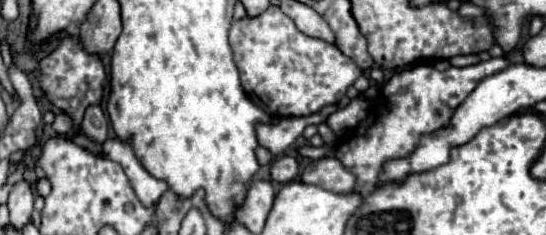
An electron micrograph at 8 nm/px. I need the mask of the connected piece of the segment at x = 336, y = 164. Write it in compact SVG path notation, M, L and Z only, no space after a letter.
M321 158L303 170L301 182L329 188L329 192L351 192L355 186L355 176L347 172L337 158Z

